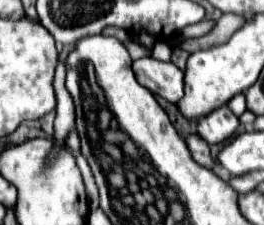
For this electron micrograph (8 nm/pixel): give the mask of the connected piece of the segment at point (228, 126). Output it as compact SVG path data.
M225 105L197 121L197 133L209 143L223 143L239 129L239 117Z

